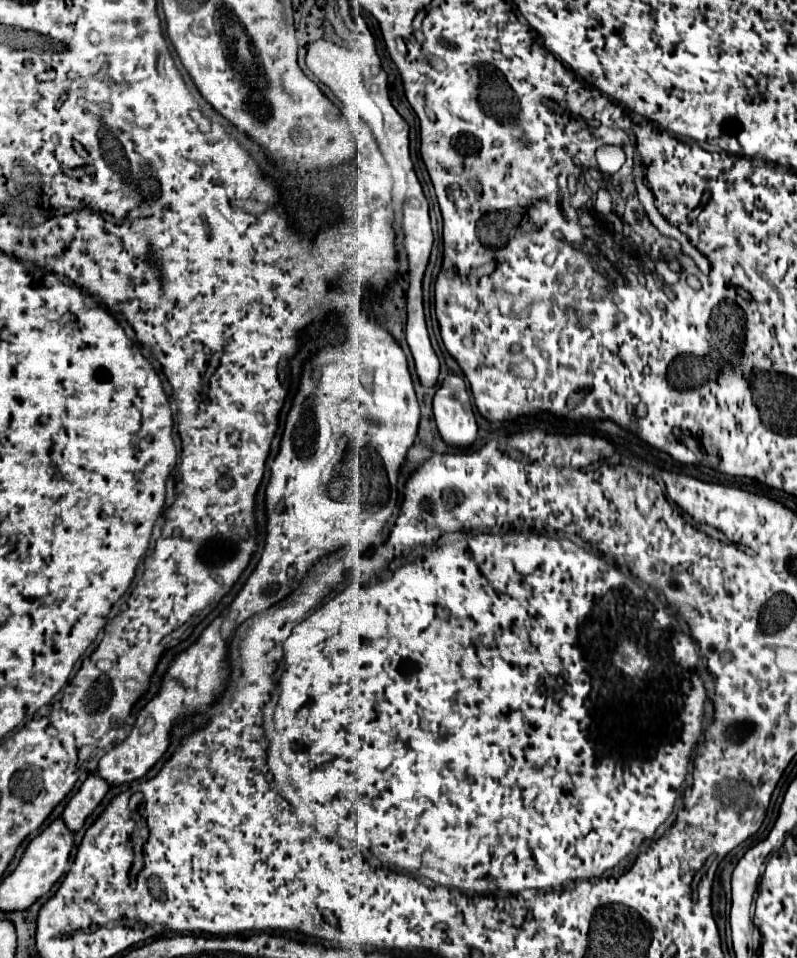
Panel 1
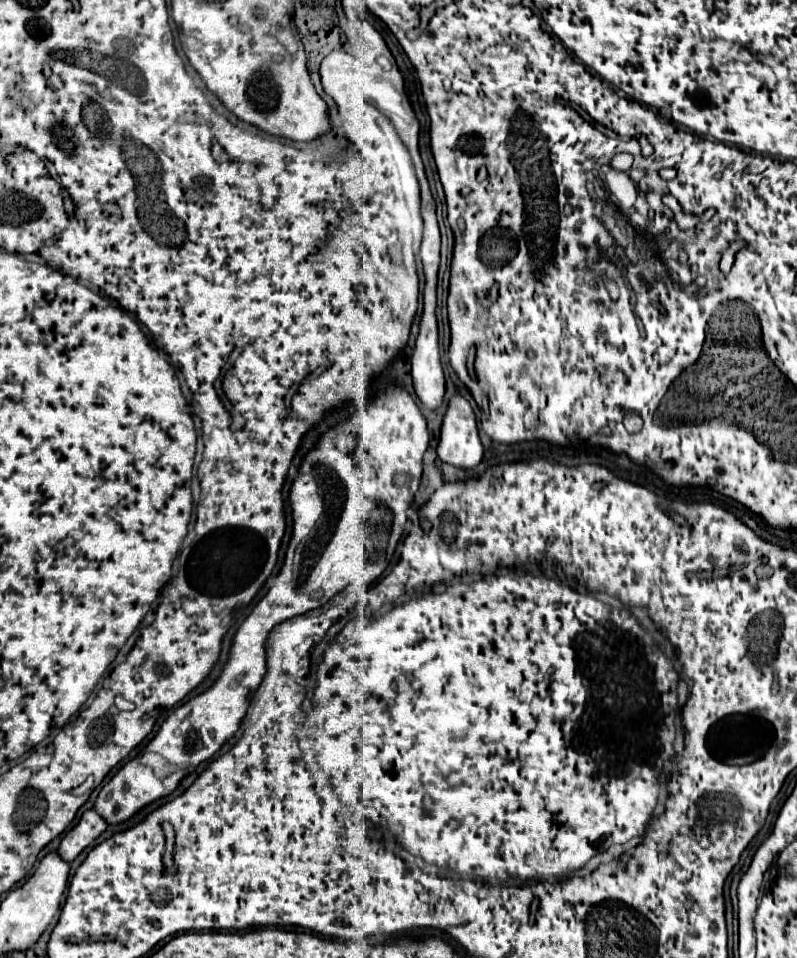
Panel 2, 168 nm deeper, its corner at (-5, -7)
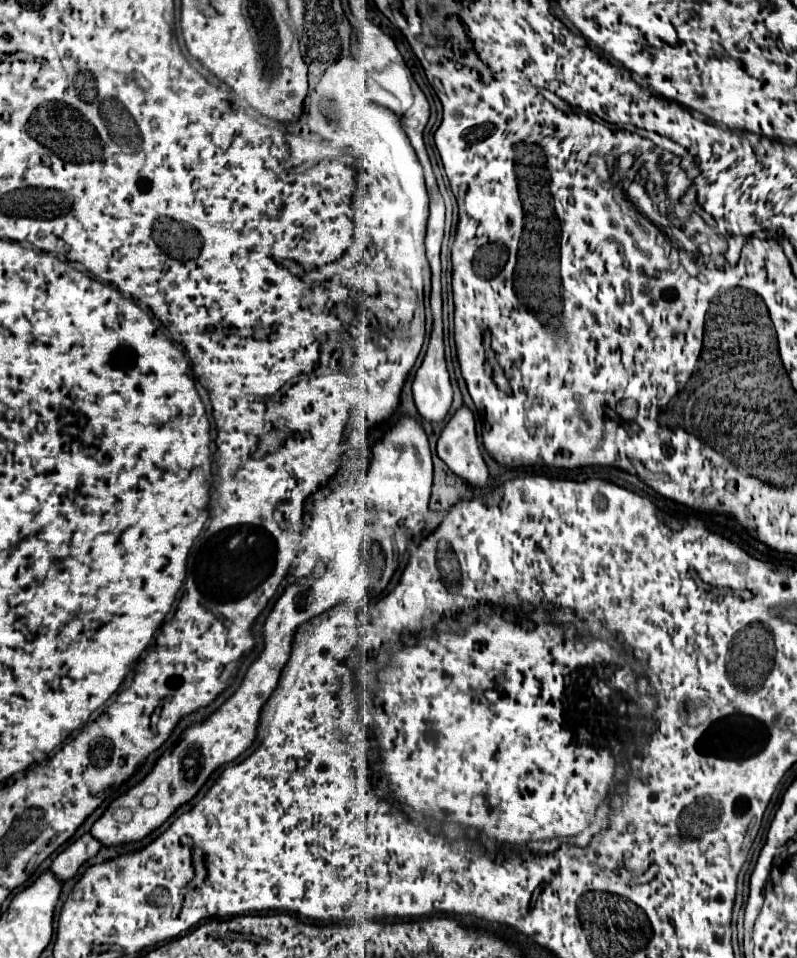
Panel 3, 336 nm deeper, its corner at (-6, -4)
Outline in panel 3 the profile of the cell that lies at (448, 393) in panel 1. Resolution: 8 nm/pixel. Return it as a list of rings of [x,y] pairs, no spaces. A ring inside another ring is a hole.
[[[468,406],[458,408],[448,420],[436,450],[446,466],[468,484],[484,486],[488,482],[488,468],[478,446],[474,414]]]

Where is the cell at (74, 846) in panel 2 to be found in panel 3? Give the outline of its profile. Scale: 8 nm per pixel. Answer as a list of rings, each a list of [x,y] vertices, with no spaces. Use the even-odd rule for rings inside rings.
[[[84,832],[76,842],[72,842],[68,848],[64,848],[52,862],[50,870],[56,872],[58,878],[62,880],[68,880],[72,878],[80,866],[90,860],[98,850],[100,850],[100,842],[90,834],[90,832]]]

